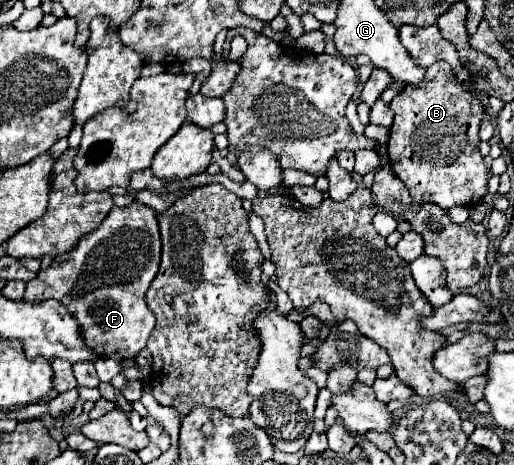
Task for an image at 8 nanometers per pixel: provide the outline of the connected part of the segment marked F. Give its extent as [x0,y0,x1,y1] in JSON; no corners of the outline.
[23,202,161,362]

